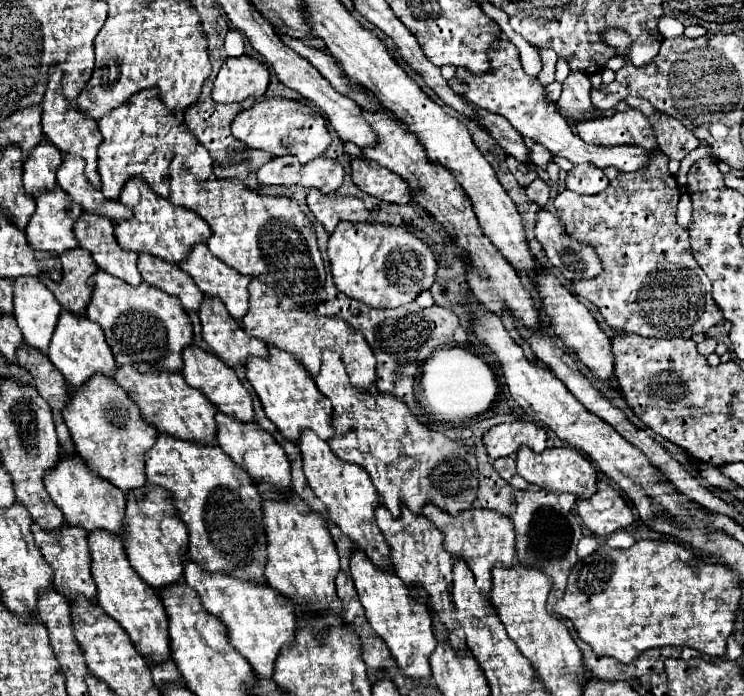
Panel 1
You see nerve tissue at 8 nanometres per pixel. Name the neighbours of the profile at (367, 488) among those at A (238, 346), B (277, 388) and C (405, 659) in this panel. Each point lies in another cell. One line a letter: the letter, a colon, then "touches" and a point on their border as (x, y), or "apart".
A: apart
B: touches (313, 432)
C: touches (371, 561)

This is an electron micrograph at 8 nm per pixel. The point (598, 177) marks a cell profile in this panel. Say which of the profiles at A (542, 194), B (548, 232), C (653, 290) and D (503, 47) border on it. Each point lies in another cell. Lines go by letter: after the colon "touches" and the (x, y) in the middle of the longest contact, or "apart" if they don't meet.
A: apart
B: apart
C: touches (588, 194)
D: touches (589, 163)

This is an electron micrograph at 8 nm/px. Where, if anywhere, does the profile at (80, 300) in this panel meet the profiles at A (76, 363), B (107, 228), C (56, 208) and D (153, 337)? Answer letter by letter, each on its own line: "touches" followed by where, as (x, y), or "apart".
A: touches (72, 312)
B: touches (90, 255)
C: touches (69, 251)
D: touches (91, 293)

